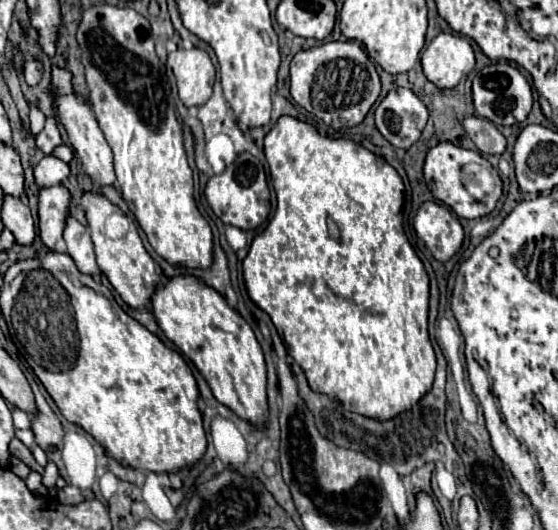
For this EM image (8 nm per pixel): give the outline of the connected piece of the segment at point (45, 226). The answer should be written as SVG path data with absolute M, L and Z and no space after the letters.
M63 185L39 191L39 239L47 249L55 249L55 243L61 239L67 215L69 215L69 191Z

